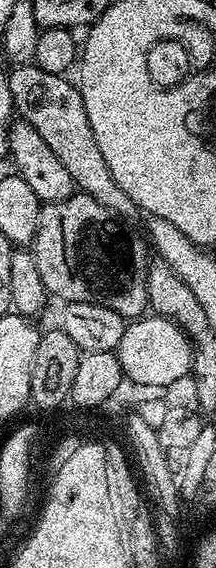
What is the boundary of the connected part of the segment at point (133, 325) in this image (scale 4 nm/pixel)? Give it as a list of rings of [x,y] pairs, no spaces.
[[[154,313],[127,323],[117,348],[124,376],[145,386],[166,389],[193,371],[193,348],[187,334],[173,322]]]

